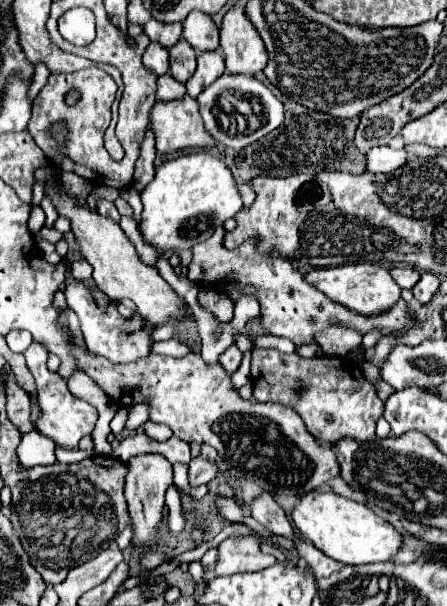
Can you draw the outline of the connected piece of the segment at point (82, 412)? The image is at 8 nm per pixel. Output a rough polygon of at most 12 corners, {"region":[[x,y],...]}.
{"region":[[48,349],[24,351],[36,379],[36,431],[76,449],[94,431],[96,407],[46,367]]}

